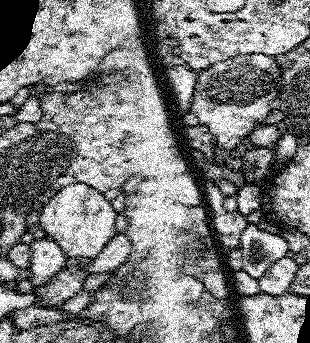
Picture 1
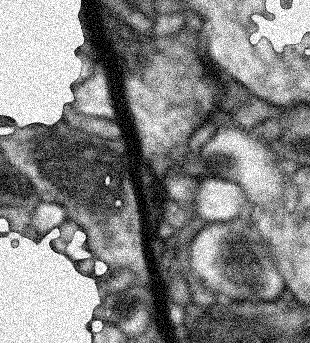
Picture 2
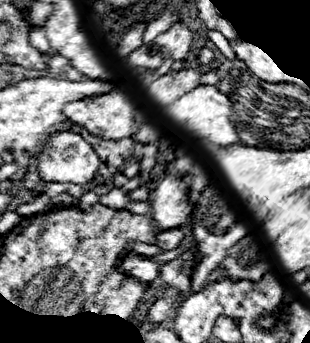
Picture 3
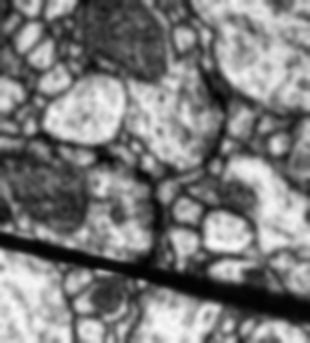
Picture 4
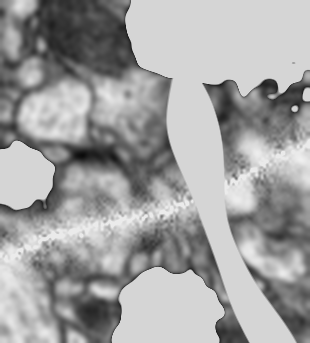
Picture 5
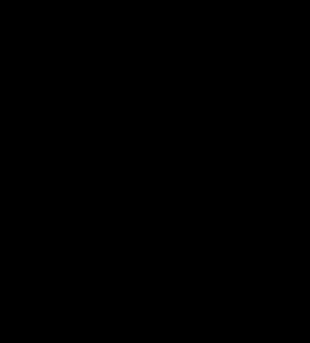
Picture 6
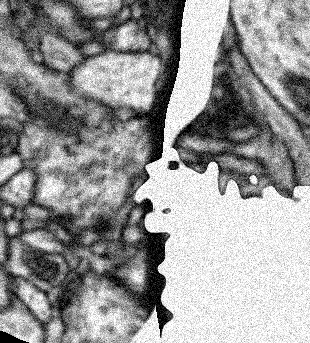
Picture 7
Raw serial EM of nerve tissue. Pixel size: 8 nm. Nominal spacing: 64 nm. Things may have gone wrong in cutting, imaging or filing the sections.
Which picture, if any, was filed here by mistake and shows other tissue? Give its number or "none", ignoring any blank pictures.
3

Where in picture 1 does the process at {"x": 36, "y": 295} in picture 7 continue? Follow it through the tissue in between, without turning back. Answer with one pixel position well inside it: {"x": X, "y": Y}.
{"x": 277, "y": 281}

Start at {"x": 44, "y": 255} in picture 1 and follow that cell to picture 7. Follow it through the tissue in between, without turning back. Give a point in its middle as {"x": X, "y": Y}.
{"x": 130, "y": 38}

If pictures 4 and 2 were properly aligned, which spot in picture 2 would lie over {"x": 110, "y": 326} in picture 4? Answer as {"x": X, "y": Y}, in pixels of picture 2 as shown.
{"x": 125, "y": 334}

